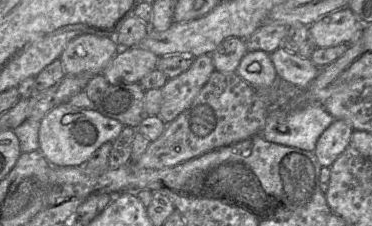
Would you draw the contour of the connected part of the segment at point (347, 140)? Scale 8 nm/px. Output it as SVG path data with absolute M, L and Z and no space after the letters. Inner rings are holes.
M337 119L324 130L314 150L321 167L331 167L334 161L350 145L353 131L348 123Z

